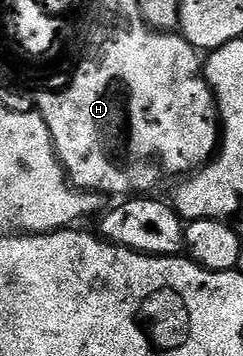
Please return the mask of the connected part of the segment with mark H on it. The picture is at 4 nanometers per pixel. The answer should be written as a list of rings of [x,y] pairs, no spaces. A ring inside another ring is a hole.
[[[143,26],[141,30],[142,33],[122,33],[122,47],[114,47],[114,43],[110,43],[110,47],[106,47],[106,51],[102,51],[102,55],[98,55],[98,71],[82,71],[82,75],[78,75],[78,79],[70,75],[68,81],[74,84],[74,87],[78,87],[78,91],[69,91],[66,86],[63,86],[58,91],[42,91],[36,95],[36,110],[44,117],[48,129],[52,133],[54,148],[66,171],[66,178],[79,191],[97,191],[106,197],[109,195],[142,197],[147,193],[157,192],[154,190],[164,186],[169,179],[178,181],[197,171],[199,167],[214,158],[220,146],[218,104],[214,102],[214,94],[210,92],[210,86],[206,84],[204,63],[200,58],[198,48],[193,47],[181,33],[154,31],[147,26]],[[106,55],[110,55],[110,59],[114,59],[114,55],[118,55],[118,59],[114,59],[114,63],[110,63],[110,59],[106,59]]]

